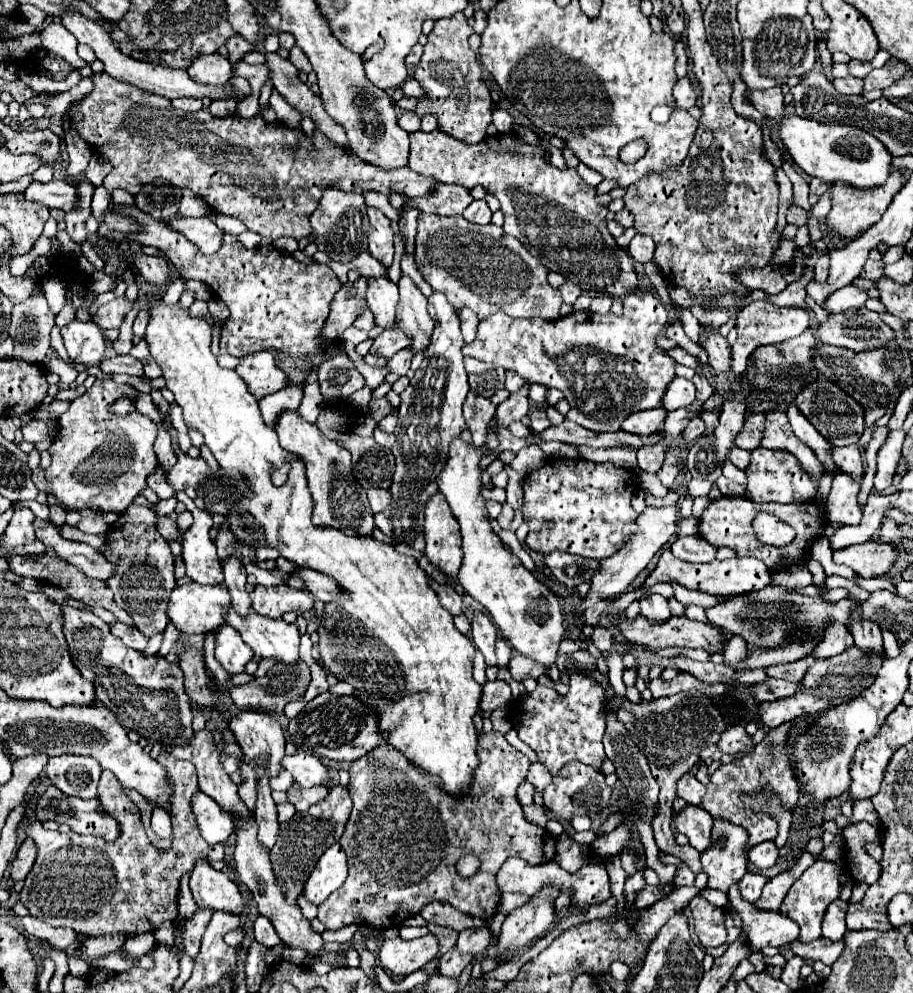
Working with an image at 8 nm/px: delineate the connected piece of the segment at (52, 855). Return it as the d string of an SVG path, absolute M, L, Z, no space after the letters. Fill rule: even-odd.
M168 751L162 753L162 759L170 759L170 781L172 781L172 785L174 785L174 797L172 797L172 829L174 829L174 841L172 841L172 849L170 849L170 851L164 851L164 853L158 853L158 851L156 851L156 847L150 843L150 839L148 839L146 833L144 833L144 827L142 827L142 819L140 819L140 811L138 811L138 807L132 803L132 799L130 799L128 795L124 795L124 789L122 789L120 781L112 775L112 771L102 771L100 785L98 785L98 799L100 799L100 803L106 807L106 811L118 819L118 823L120 823L120 839L116 839L114 843L108 843L108 841L104 841L104 839L100 839L100 837L94 837L94 835L76 835L76 833L56 833L56 831L48 831L48 829L42 827L40 821L30 823L30 825L26 827L26 835L32 837L32 839L36 841L38 857L36 857L36 863L34 863L32 871L30 871L28 877L26 877L24 889L22 889L22 893L20 893L20 901L30 909L30 915L32 915L32 917L38 917L38 919L42 919L42 921L48 921L52 927L60 927L60 925L64 925L64 927L74 929L76 933L88 933L88 935L112 935L112 933L136 935L136 933L154 931L154 929L158 929L162 923L170 921L172 925L180 925L180 927L184 929L186 951L188 951L188 955L196 957L196 953L198 953L198 949L200 949L200 939L202 939L202 935L204 935L204 931L206 931L208 921L212 919L212 913L208 913L206 909L200 909L200 911L196 911L196 915L194 915L192 919L178 923L178 903L176 903L176 889L178 889L180 877L182 877L184 873L192 873L194 861L200 859L200 855L204 855L204 857L208 855L208 843L202 839L202 835L200 835L200 831L198 831L198 827L196 827L196 817L192 815L192 805L190 805L188 799L186 799L186 795L190 795L190 801L192 801L192 795L198 791L198 783L196 783L196 767L192 767L192 763L188 763L188 761L176 759L176 757L174 757L172 753L168 753Z

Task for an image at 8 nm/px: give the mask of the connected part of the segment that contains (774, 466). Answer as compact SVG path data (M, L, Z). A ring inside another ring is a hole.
M758 447L756 451L750 451L750 463L744 473L748 479L746 497L756 503L806 503L818 493L818 485L812 483L812 477L800 467L800 461L788 451Z

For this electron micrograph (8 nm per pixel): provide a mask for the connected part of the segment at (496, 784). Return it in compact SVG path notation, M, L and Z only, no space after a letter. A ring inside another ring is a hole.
M478 733L476 755L480 765L474 771L474 781L464 799L444 795L444 791L440 791L440 787L424 775L424 771L416 771L404 755L390 757L390 751L396 751L396 747L388 747L384 743L382 757L360 757L350 763L348 791L354 799L354 807L344 827L344 835L338 841L348 855L348 877L336 891L338 899L326 899L318 907L318 919L326 925L326 929L336 931L350 923L372 925L376 929L400 927L404 919L416 915L432 901L450 903L454 909L486 921L498 909L502 893L496 885L496 873L508 857L520 857L530 865L554 859L556 839L546 829L530 825L516 799L516 787L526 779L530 761L524 753L516 751L502 733ZM466 853L474 853L482 861L478 873L468 879L460 877L456 871L458 857Z

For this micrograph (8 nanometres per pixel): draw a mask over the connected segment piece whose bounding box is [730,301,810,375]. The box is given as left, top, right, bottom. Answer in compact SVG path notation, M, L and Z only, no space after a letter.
M754 301L750 303L746 309L740 311L738 315L738 339L732 345L732 363L730 363L730 371L734 375L740 375L744 371L744 365L748 361L748 355L760 347L760 345L772 345L772 343L780 343L780 341L788 341L792 337L798 337L800 333L804 333L804 323L810 321L810 313L806 309L794 309L794 307L778 307L766 301Z

